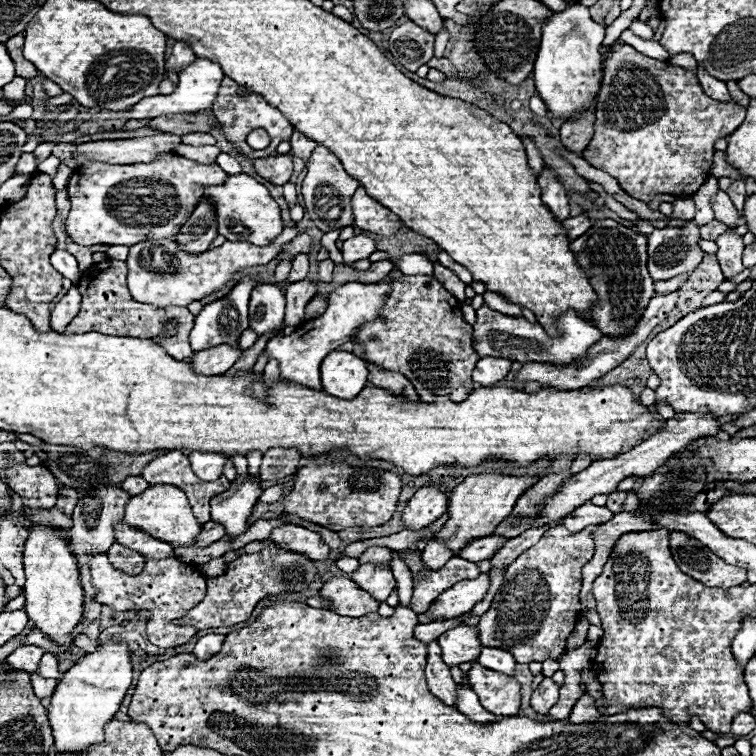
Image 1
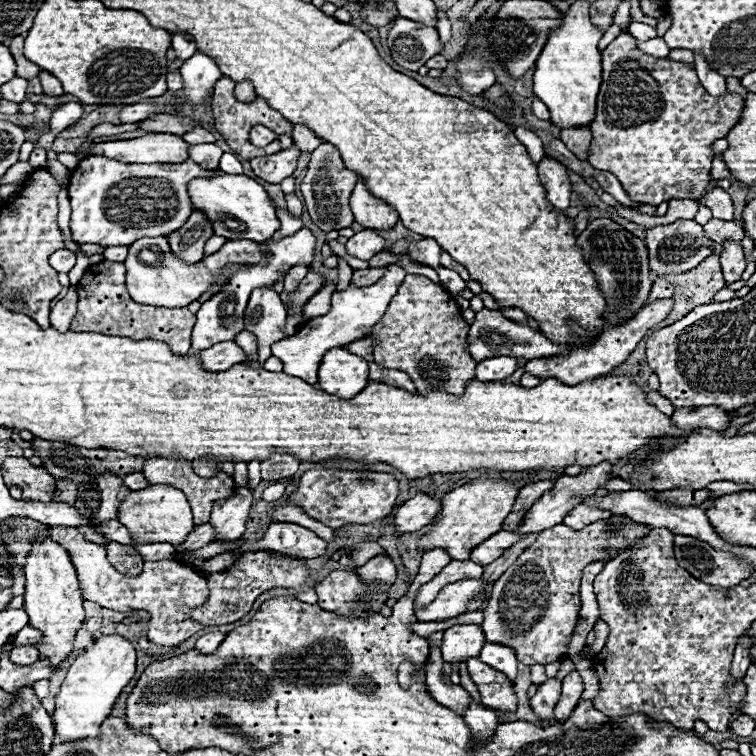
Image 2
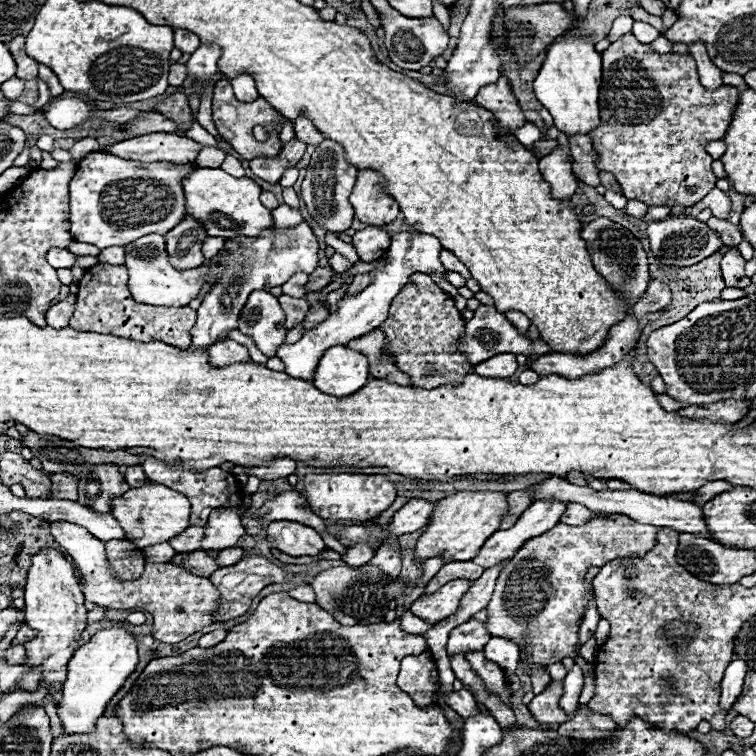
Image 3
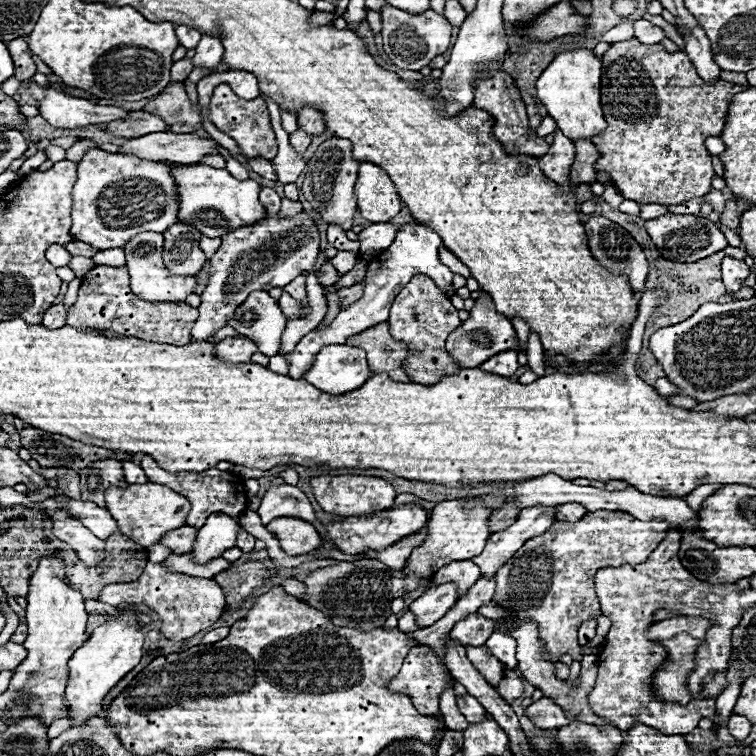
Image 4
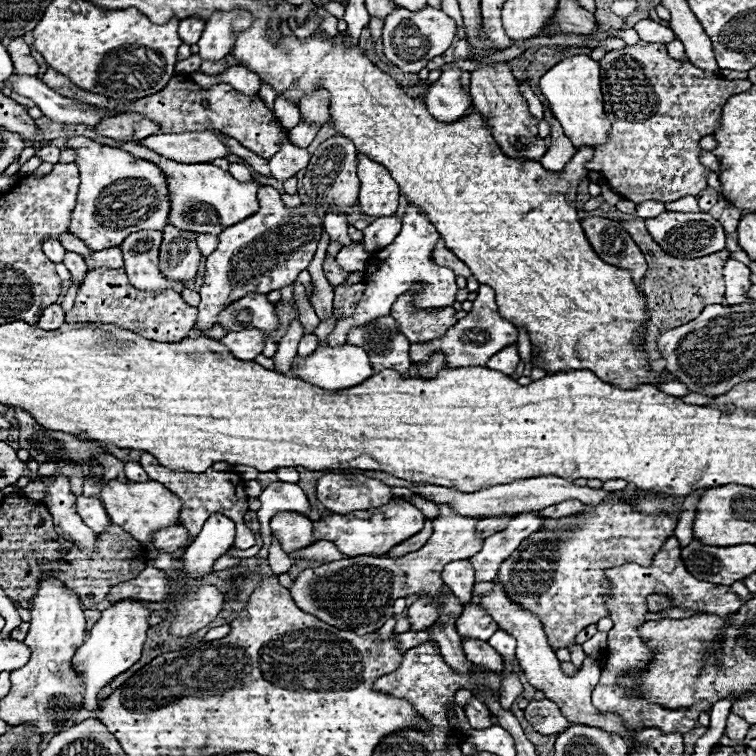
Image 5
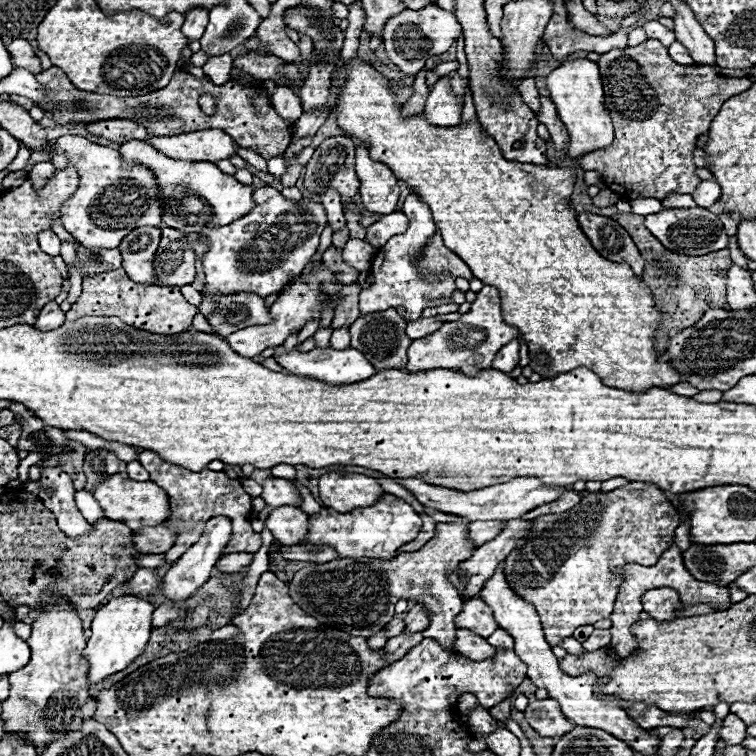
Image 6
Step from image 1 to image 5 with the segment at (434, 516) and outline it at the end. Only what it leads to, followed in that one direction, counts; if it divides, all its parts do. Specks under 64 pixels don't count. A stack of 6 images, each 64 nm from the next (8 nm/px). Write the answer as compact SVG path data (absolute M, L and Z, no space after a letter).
M390 500L390 504L372 508L372 510L360 510L352 512L346 516L340 514L330 514L314 522L314 536L316 540L330 540L338 546L338 550L346 556L362 556L362 554L372 554L372 556L384 556L390 548L396 544L408 540L420 528L424 526L426 516L412 504L402 502L402 500Z

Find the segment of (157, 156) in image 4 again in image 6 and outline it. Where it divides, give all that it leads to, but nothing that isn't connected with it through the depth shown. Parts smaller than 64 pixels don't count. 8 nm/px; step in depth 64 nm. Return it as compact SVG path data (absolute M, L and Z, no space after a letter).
M208 128L176 136L150 136L148 144L176 160L228 160L236 154L234 140L222 130Z

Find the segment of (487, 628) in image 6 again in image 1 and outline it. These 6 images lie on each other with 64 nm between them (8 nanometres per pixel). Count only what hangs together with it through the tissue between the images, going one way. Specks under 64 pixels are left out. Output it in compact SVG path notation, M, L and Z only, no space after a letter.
M456 626L438 638L442 658L448 666L460 666L464 662L476 660L480 656L482 644L478 640L478 630L472 626Z

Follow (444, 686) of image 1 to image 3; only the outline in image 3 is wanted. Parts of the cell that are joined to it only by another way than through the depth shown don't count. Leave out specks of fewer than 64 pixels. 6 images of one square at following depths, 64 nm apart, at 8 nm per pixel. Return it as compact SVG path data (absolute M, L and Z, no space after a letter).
M458 690L458 692L448 692L446 696L444 696L444 702L454 710L454 712L458 712L458 716L462 716L462 718L468 718L468 716L472 716L472 714L476 714L478 712L478 704L476 704L476 700L474 700L474 696L468 692L468 690Z

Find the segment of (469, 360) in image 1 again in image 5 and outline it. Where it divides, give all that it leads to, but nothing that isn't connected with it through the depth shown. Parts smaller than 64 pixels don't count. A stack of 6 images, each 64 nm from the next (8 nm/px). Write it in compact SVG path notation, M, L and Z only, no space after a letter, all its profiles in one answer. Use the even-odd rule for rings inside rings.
M414 284L408 292L398 296L398 300L396 300L396 304L392 304L392 312L390 312L390 316L394 316L394 320L398 324L398 332L404 334L410 344L432 342L432 340L444 336L444 332L452 324L456 324L456 310L452 306L444 306L434 312L414 306L416 292L422 286L424 284ZM434 352L434 354L430 354L430 360L428 360L428 362L414 366L414 374L416 374L418 378L432 378L432 376L436 376L440 370L444 370L444 368L446 368L444 356L442 356L440 352Z

